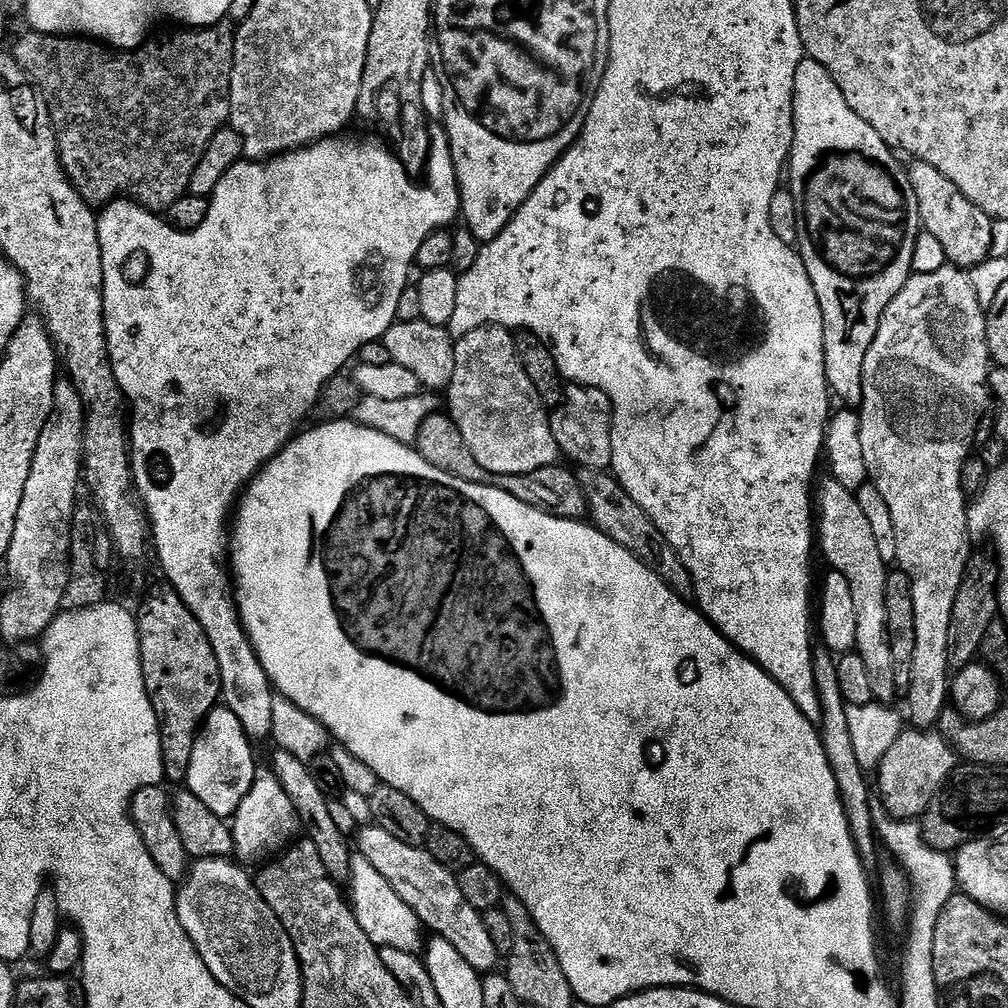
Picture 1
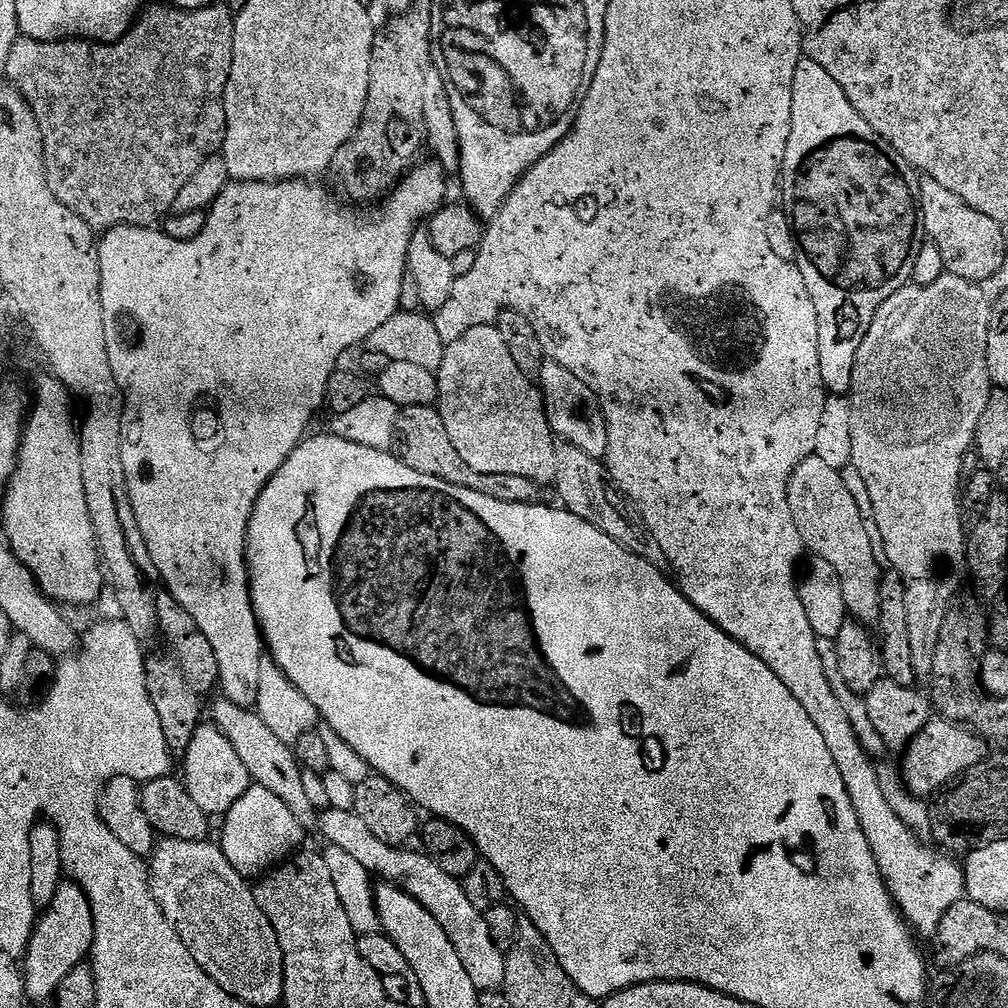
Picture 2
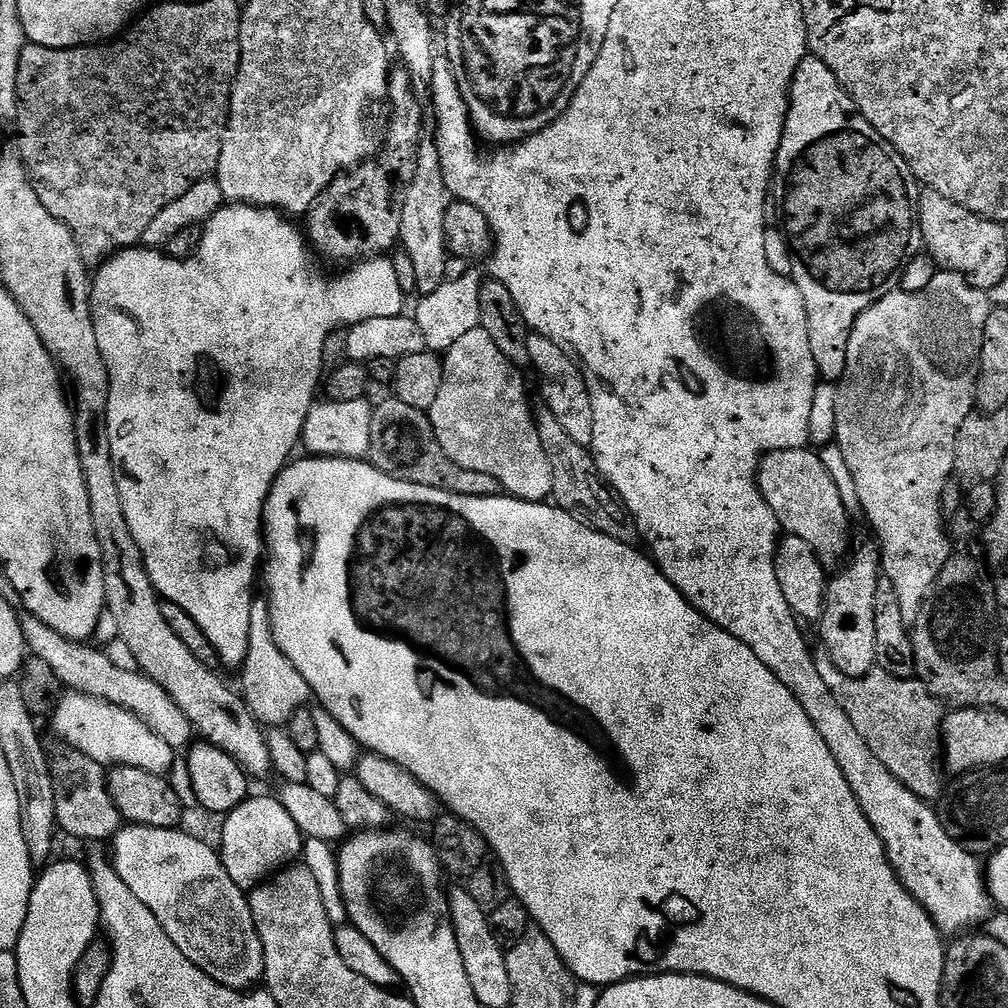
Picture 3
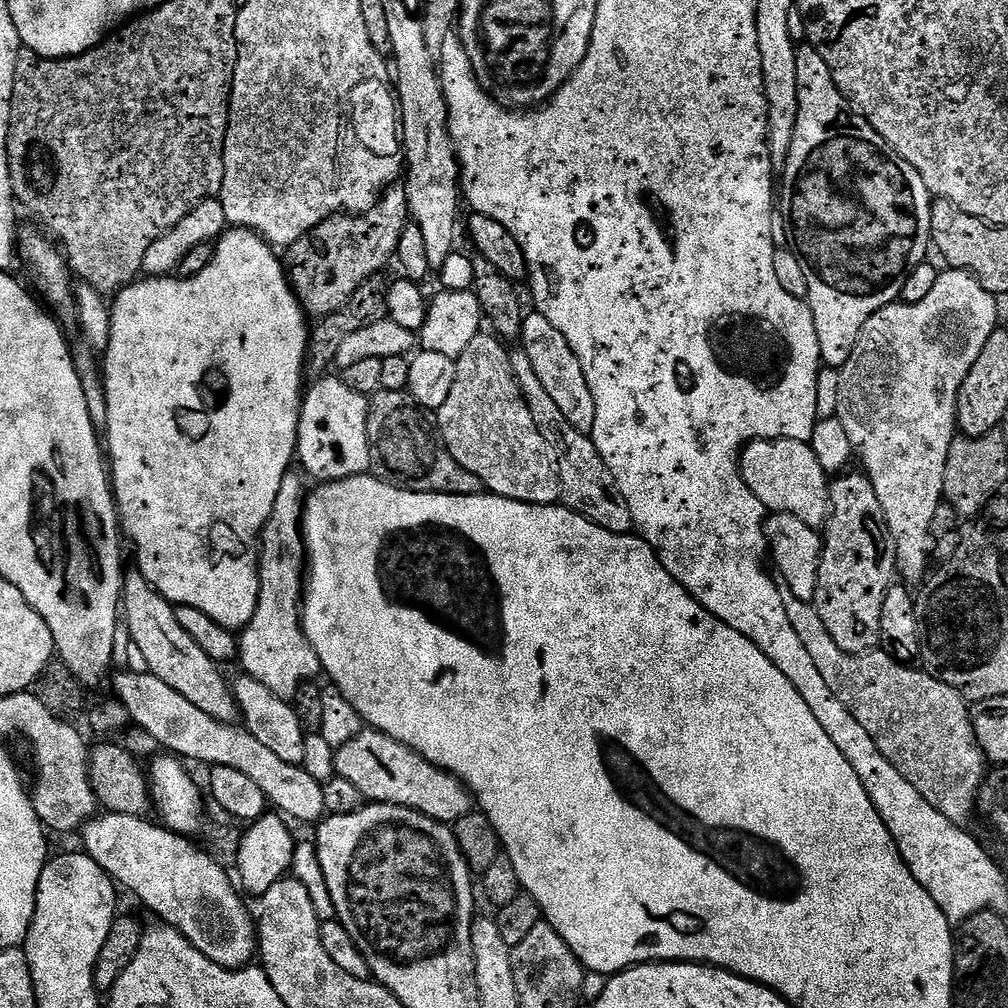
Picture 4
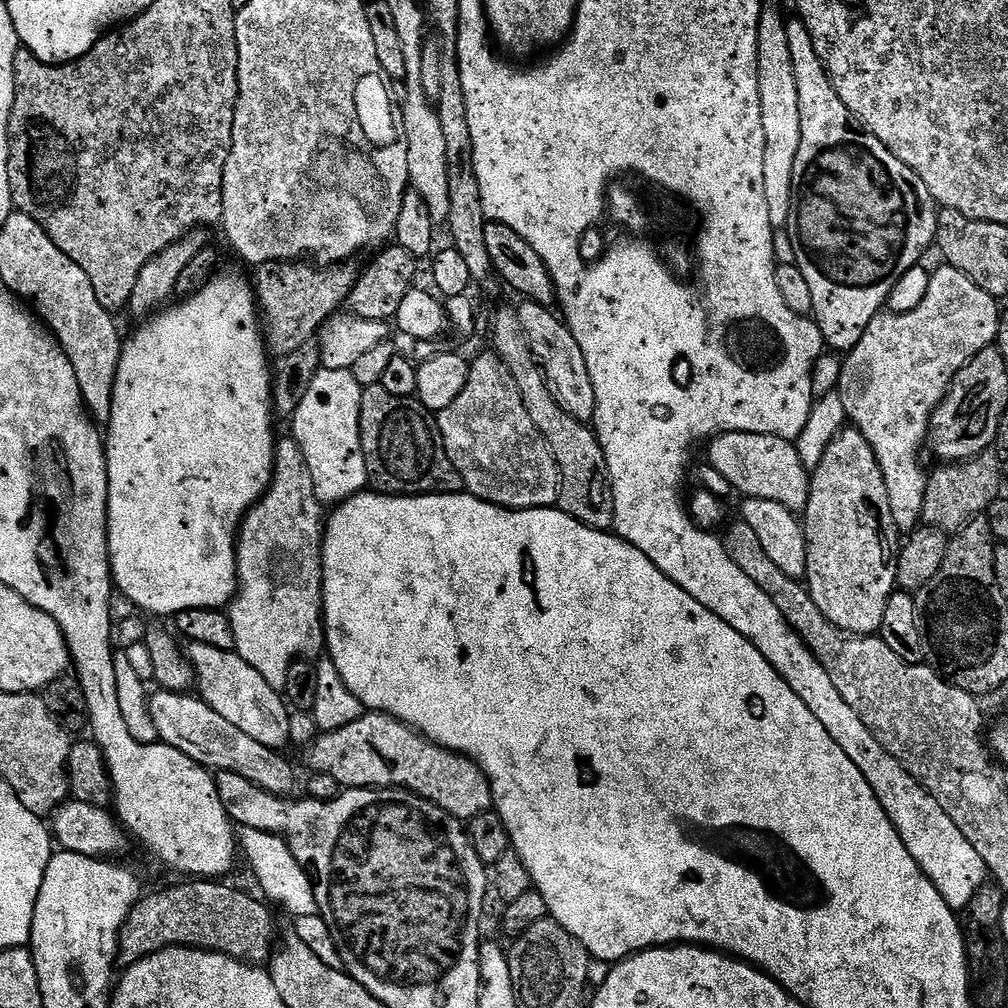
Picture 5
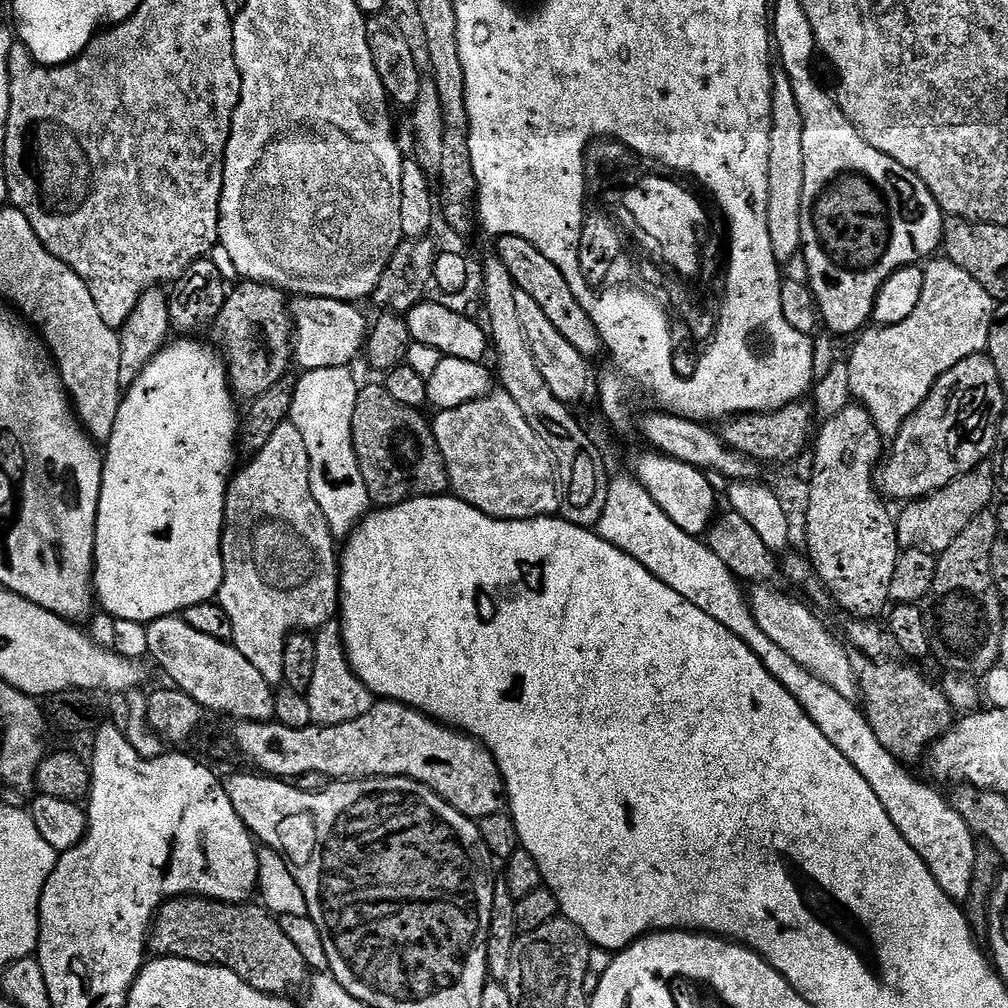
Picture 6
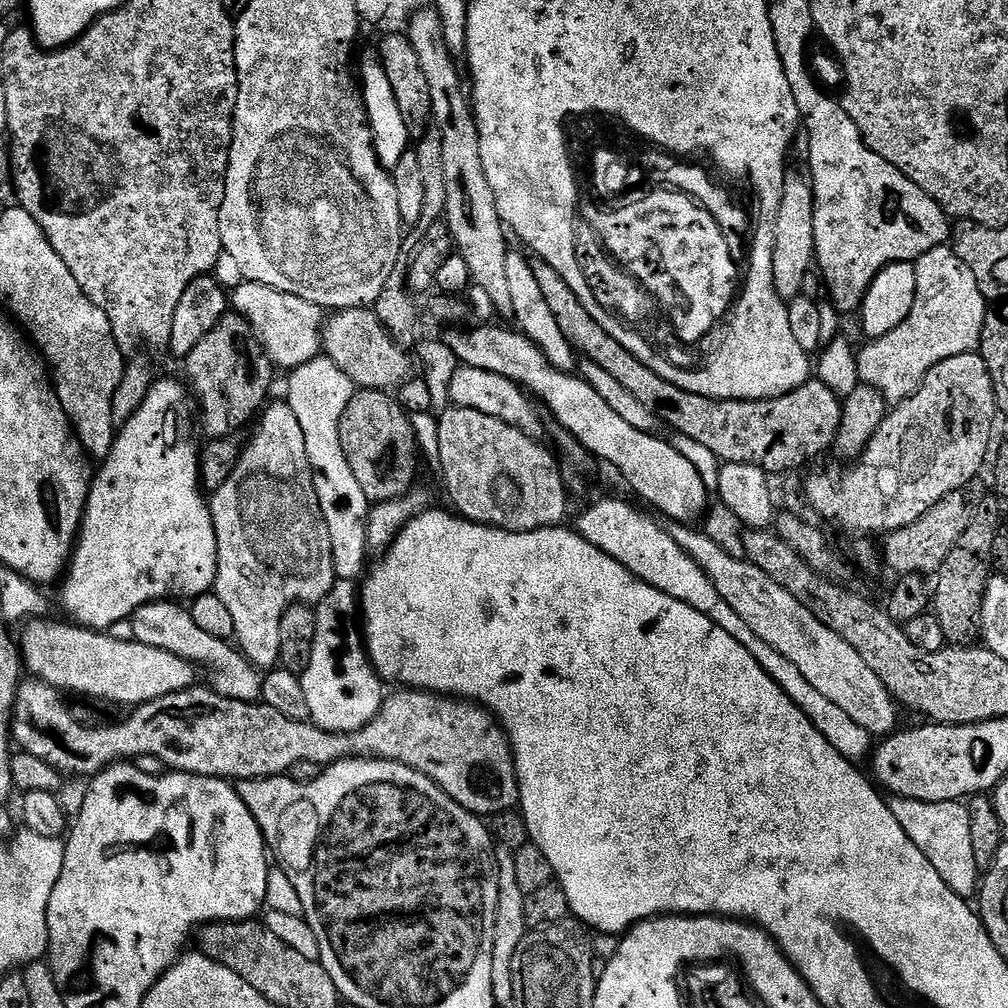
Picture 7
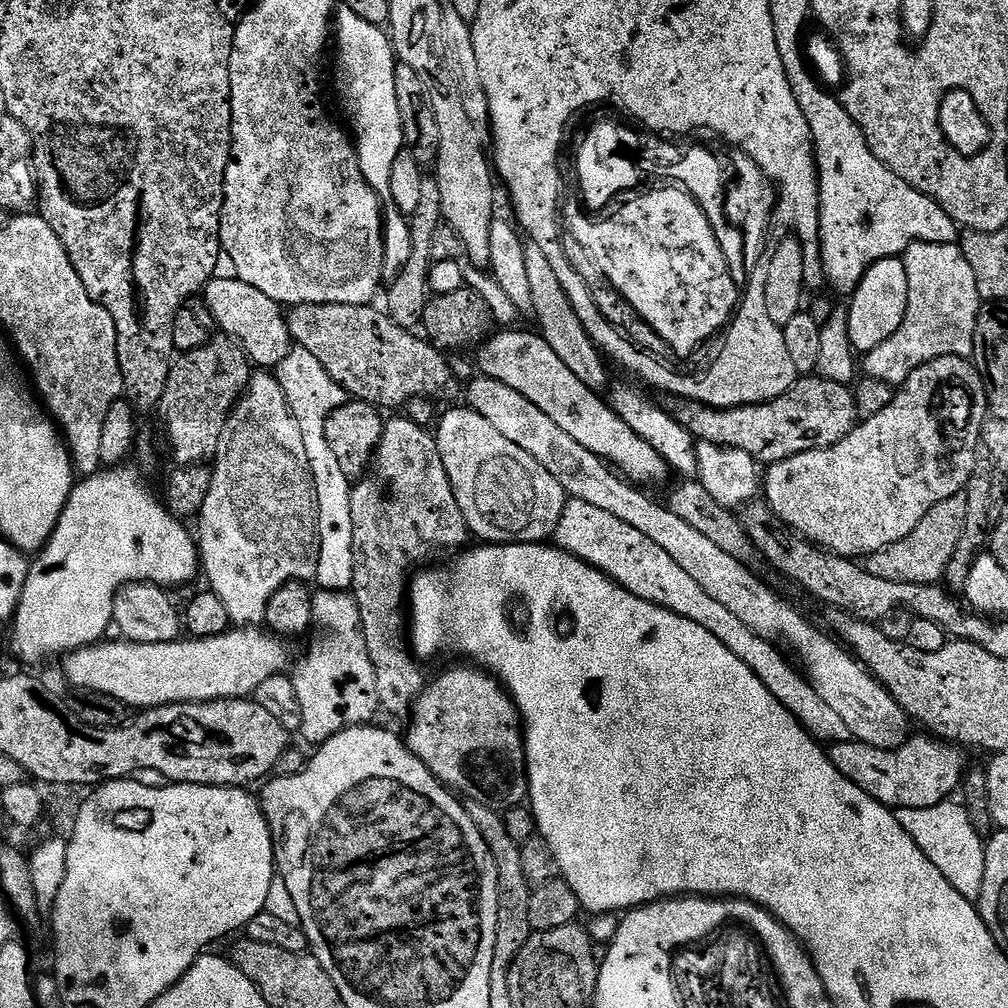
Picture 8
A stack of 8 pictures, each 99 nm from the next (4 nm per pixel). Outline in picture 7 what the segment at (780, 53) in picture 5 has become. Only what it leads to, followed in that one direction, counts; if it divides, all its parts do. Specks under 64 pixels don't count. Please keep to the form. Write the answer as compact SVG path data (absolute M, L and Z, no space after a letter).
M785 175L782 202L778 205L778 222L774 222L774 290L785 302L800 295L801 283L816 258L814 242L814 194L811 183L800 176Z

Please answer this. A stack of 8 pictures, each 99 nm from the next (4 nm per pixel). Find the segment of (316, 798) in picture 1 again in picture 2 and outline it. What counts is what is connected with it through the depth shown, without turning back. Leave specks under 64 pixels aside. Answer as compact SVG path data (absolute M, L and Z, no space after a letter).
M223 698L217 700L217 704L213 708L211 705L210 708L211 719L238 750L238 758L242 758L242 764L246 766L249 777L259 787L270 790L272 794L278 794L278 798L282 798L282 802L290 806L290 814L298 818L305 830L315 829L318 824L318 809L305 793L305 784L302 782L304 769L297 762L295 751L284 744L282 738L277 738L270 726L266 726L266 722L262 722L260 715L253 709L236 706L234 702Z

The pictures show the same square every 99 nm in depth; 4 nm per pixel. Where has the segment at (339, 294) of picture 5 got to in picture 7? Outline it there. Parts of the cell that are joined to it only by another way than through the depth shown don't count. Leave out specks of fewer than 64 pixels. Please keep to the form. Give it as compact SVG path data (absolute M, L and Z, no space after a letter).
M224 315L218 326L214 326L214 330L210 330L210 334L206 334L206 338L202 338L194 350L190 350L183 364L184 372L188 375L187 387L195 403L197 400L204 411L198 416L199 427L200 424L204 427L209 441L231 437L239 433L243 424L251 425L269 399L268 387L272 384L274 365L242 316Z

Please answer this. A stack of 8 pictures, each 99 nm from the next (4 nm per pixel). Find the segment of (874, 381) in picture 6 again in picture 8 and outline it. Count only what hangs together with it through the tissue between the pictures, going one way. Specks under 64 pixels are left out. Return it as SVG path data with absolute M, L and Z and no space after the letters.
M917 242L904 251L902 259L906 266L906 282L908 283L906 318L902 318L902 326L898 326L898 330L893 336L886 338L886 342L882 342L882 346L867 353L862 360L864 376L873 376L893 386L904 384L906 378L910 378L910 374L914 370L918 370L918 366L922 366L927 360L943 356L971 357L974 350L976 319L982 307L974 270L970 270L970 262L966 262L963 247L959 243Z

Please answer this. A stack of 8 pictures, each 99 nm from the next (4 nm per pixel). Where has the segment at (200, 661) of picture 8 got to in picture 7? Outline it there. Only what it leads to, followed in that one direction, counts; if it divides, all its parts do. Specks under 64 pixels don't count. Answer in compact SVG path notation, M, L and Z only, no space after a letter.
M33 618L23 625L24 637L19 637L18 647L22 653L22 664L32 671L31 675L41 684L48 684L68 694L95 696L101 702L128 704L139 706L154 698L162 698L166 694L181 692L197 683L197 669L188 660L178 658L166 650L158 650L154 646L137 644L131 638L115 640L112 634L100 630L82 628L75 623L55 624L49 618Z

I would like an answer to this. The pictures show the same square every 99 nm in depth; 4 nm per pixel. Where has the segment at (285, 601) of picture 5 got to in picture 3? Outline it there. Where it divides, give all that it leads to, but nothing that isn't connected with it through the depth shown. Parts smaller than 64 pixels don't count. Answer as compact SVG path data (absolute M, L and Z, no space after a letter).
M260 630L253 631L252 646L242 671L244 671L242 695L260 723L265 726L287 725L307 705L304 703L313 699L312 687L308 685L299 669L292 664L291 658L271 635L268 637Z

